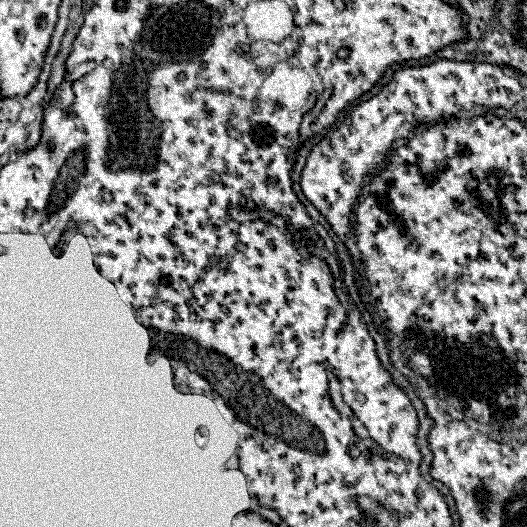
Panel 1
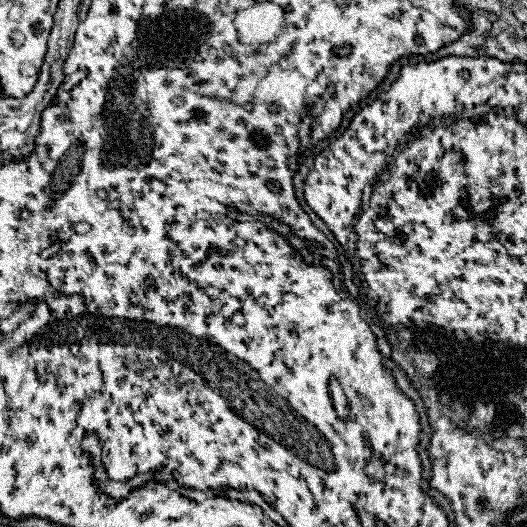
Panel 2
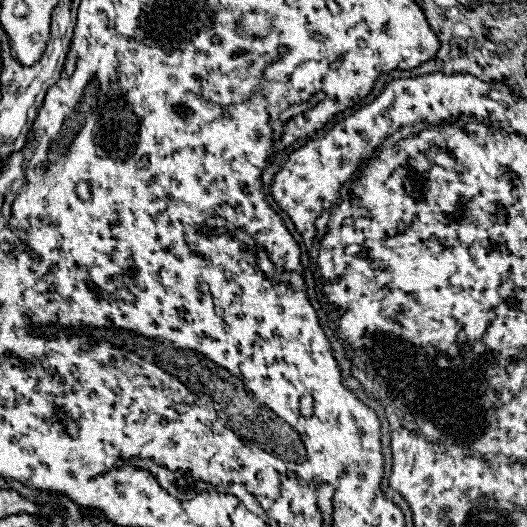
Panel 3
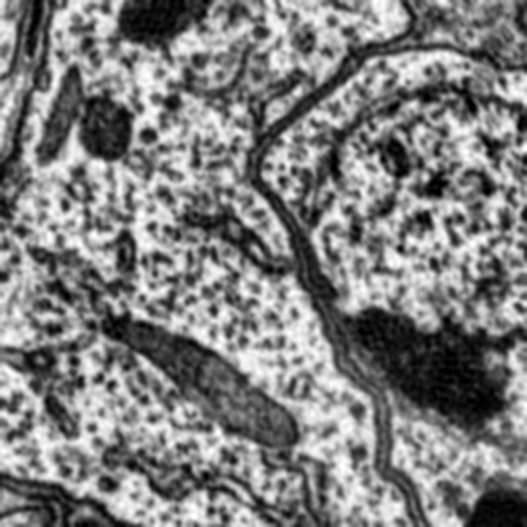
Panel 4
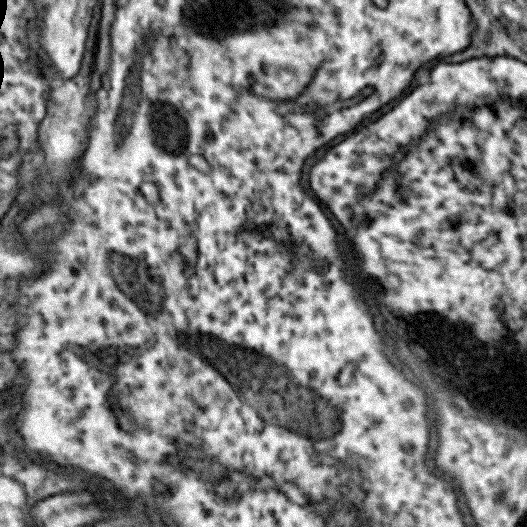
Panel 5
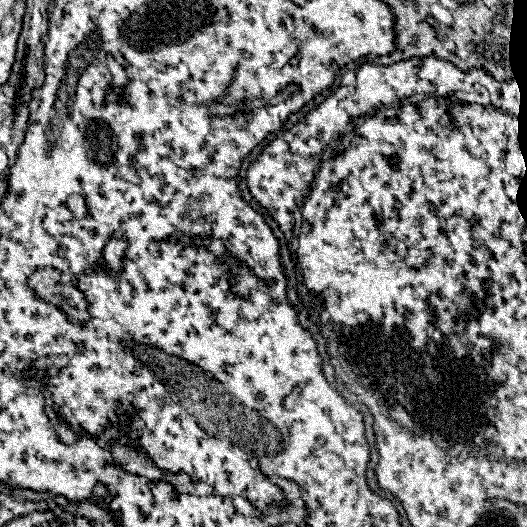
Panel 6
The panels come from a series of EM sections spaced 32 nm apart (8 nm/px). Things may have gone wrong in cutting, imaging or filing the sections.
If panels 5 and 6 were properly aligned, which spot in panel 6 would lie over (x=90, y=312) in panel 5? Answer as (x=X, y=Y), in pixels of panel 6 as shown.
(x=13, y=329)

